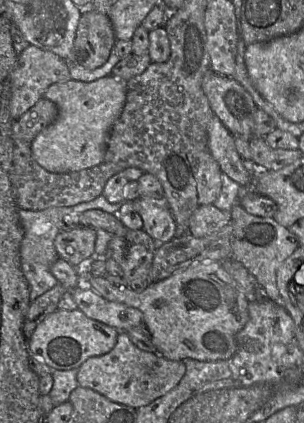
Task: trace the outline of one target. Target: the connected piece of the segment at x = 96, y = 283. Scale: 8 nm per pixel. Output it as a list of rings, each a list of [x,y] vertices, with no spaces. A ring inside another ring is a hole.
[[[220,261],[191,264],[164,280],[150,284],[143,291],[116,286],[105,276],[86,277],[82,285],[92,288],[107,300],[140,310],[157,353],[172,361],[231,358],[237,349],[236,335],[249,317],[249,301]]]

